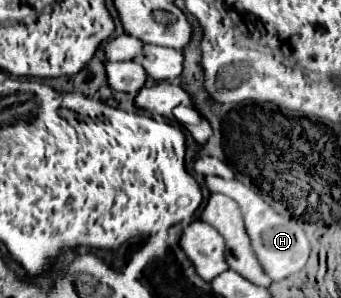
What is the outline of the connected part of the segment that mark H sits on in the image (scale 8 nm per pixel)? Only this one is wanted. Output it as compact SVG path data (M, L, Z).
M208 176L206 186L212 192L222 192L238 202L238 206L244 214L246 232L252 240L252 250L254 250L256 258L260 260L262 268L266 270L266 274L274 282L280 282L280 280L284 280L284 278L288 278L294 272L304 268L308 254L310 254L310 240L308 240L306 232L294 220L288 220L282 214L278 214L258 192L254 192L252 188L248 188L240 180L224 180L220 176Z

